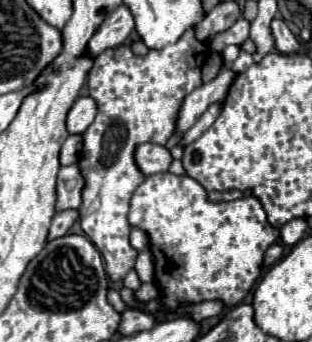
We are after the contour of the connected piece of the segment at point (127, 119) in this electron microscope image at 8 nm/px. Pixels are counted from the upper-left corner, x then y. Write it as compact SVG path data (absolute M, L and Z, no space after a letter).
M195 26L189 28L179 42L161 50L149 50L145 56L135 56L127 46L109 48L95 58L89 72L89 94L97 100L99 110L93 124L83 132L79 166L87 184L79 216L83 234L101 252L111 280L123 280L131 270L131 260L137 258L137 250L129 244L131 226L127 212L129 200L145 176L137 168L133 152L143 142L165 144L173 134L179 104L203 84L201 66L209 54L209 44L199 42L195 30Z

